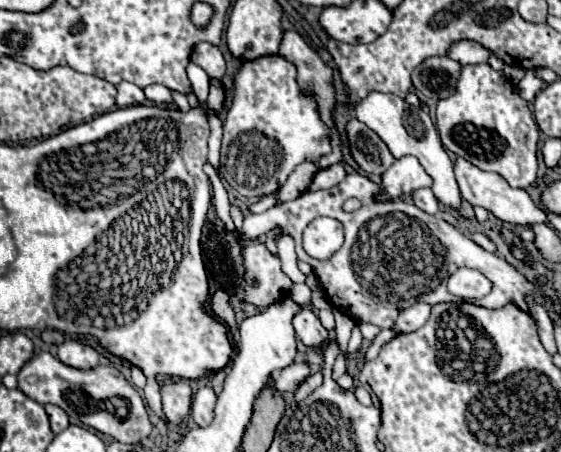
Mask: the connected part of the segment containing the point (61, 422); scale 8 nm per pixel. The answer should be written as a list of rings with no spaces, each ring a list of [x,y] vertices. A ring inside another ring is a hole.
[[[44,405],[48,419],[50,419],[50,427],[54,433],[60,433],[68,427],[68,415],[58,407],[58,405]]]

